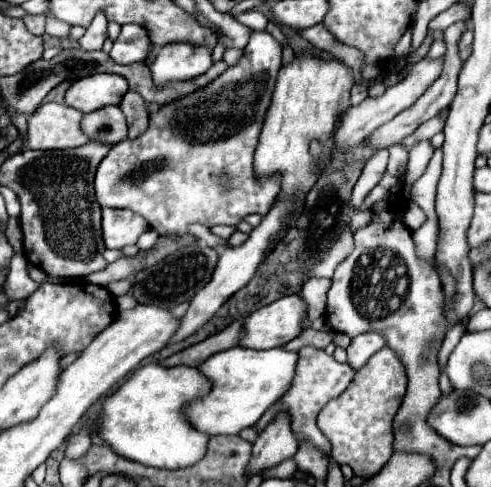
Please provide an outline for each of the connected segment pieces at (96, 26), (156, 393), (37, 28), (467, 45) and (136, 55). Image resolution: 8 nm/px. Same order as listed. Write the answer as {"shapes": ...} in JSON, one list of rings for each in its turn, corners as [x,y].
{"shapes":[[[[98,12],[96,18],[94,18],[94,22],[88,26],[86,34],[78,40],[78,44],[84,50],[102,50],[102,44],[104,44],[106,36],[108,36],[106,34],[106,24],[108,24],[108,20],[106,20],[104,12]]],[[[142,366],[104,400],[98,418],[98,434],[114,452],[146,466],[168,470],[194,466],[204,458],[210,436],[198,432],[182,410],[186,404],[206,396],[210,388],[210,380],[192,366]]],[[[46,14],[44,16],[24,16],[24,24],[26,24],[26,28],[30,30],[30,32],[34,32],[36,36],[42,36],[44,34],[44,18],[46,18]]],[[[468,28],[468,30],[462,34],[462,40],[460,40],[460,56],[462,56],[462,60],[464,60],[466,56],[470,56],[470,48],[472,48],[473,38],[472,28]]],[[[126,24],[126,26],[122,26],[120,36],[114,40],[110,58],[118,64],[142,62],[146,58],[148,46],[150,46],[150,38],[148,38],[146,30],[138,24]]]]}

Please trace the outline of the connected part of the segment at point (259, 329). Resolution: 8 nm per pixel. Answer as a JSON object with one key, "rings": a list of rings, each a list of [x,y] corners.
{"rings":[[[300,294],[284,296],[268,306],[258,308],[244,320],[240,346],[278,348],[302,334],[308,324],[308,306]]]}

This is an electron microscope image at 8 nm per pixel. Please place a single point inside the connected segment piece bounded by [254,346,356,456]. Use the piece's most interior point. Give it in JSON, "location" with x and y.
{"location":[319,378]}

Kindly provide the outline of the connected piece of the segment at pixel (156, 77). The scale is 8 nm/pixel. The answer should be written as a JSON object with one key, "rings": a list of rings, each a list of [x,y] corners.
{"rings":[[[168,44],[158,50],[152,64],[154,86],[162,88],[172,82],[192,80],[212,66],[212,52],[206,48],[190,48],[190,44]]]}

